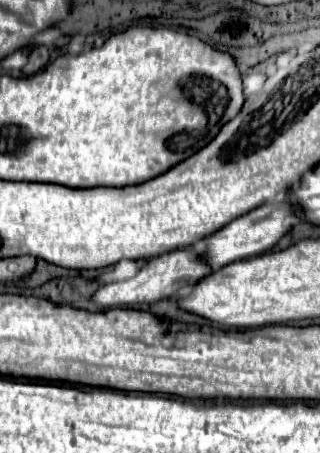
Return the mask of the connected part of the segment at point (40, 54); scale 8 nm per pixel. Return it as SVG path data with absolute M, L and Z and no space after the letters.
M34 47L34 51L30 53L30 61L28 61L28 65L22 69L22 73L24 73L24 75L32 75L32 73L40 71L46 63L48 63L48 49L46 49L46 47Z

